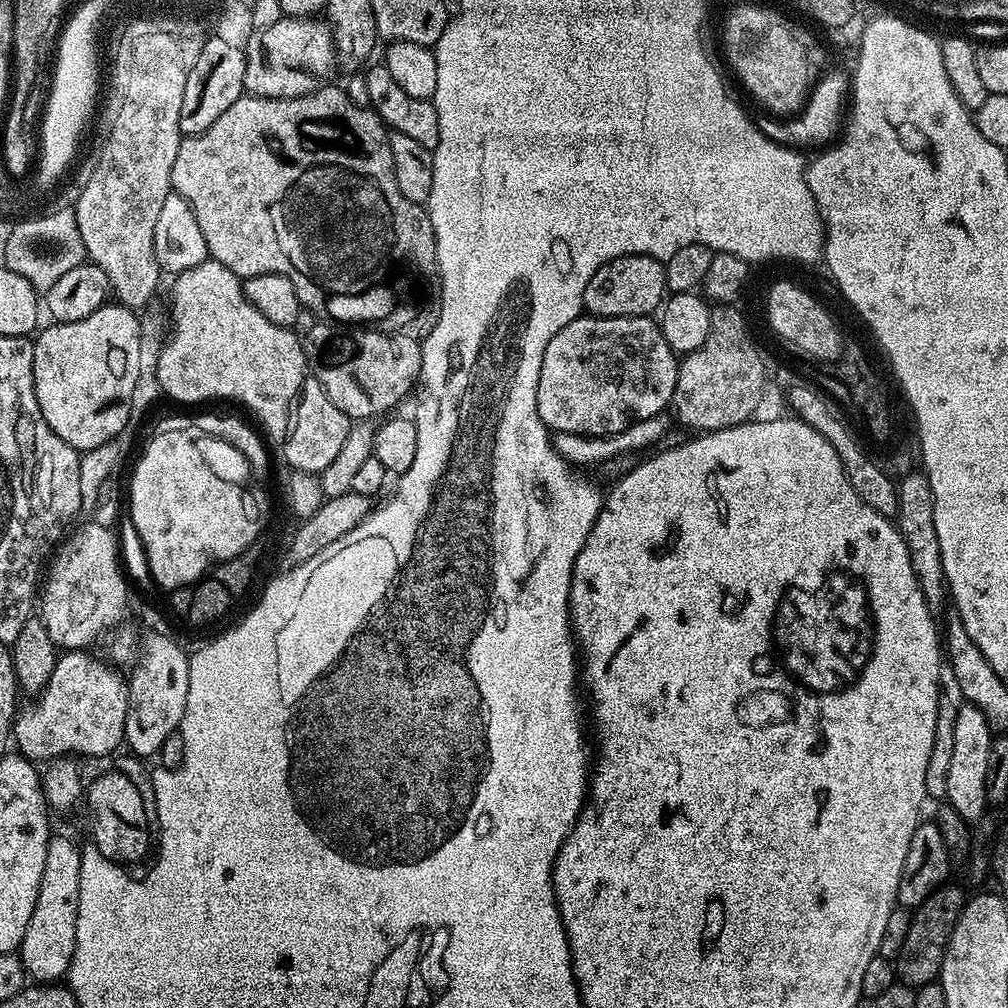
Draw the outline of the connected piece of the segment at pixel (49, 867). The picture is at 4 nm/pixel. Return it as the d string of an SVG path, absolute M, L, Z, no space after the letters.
M53 835L51 839L49 839L48 845L46 846L46 867L42 870L42 886L38 886L38 902L34 902L34 914L30 914L30 926L26 926L26 938L22 938L22 942L20 943L18 949L18 955L20 957L20 961L22 962L22 966L24 967L25 973L27 973L31 979L32 976L36 979L33 981L56 982L59 981L56 980L59 976L61 979L67 977L68 975L68 967L72 961L74 946L76 945L76 927L78 926L78 874L82 870L82 858L80 857L81 851L81 845L76 845L75 842L68 836Z

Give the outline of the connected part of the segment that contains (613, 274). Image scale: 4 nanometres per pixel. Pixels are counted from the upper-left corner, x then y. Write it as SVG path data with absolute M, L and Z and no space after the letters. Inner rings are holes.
M619 256L594 274L584 291L584 312L590 316L652 316L666 299L661 261L649 256Z

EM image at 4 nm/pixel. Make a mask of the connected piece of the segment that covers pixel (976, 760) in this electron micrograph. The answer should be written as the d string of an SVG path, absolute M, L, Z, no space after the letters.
M967 702L961 705L956 717L950 720L950 727L954 730L954 750L950 750L950 770L946 774L944 794L947 807L953 808L963 820L975 822L985 815L986 758L990 754L994 732L989 728L982 710Z

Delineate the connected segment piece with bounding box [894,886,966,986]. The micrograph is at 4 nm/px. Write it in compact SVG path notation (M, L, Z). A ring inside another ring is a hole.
M948 887L937 888L912 912L906 942L894 964L899 979L909 986L928 984L939 977L940 967L944 964L944 952L948 949L948 940L952 937L952 931L956 929L966 903L966 896L958 889Z

